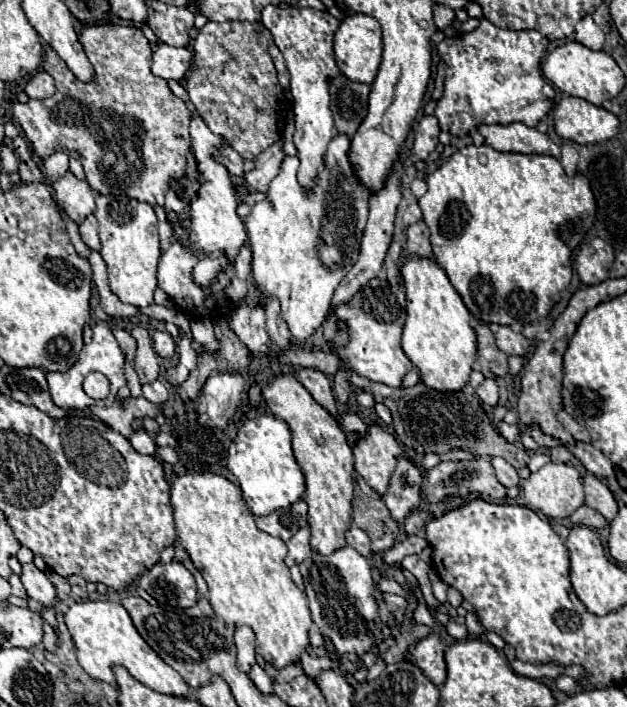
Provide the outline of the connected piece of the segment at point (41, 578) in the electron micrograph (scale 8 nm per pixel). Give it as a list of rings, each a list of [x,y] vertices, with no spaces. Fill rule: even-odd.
[[[32,562],[30,564],[22,564],[20,580],[22,580],[24,588],[26,588],[26,594],[30,598],[34,598],[36,602],[40,602],[40,604],[54,604],[56,602],[54,586],[48,582],[44,572],[38,570]]]

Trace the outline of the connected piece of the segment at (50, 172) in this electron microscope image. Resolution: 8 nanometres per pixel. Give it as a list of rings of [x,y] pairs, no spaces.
[[[54,152],[52,156],[42,158],[42,166],[44,166],[44,174],[50,182],[56,182],[62,174],[68,172],[68,154],[66,152]]]

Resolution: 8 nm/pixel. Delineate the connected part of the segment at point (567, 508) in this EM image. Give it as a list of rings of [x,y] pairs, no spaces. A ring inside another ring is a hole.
[[[556,462],[544,464],[538,472],[530,474],[530,478],[522,482],[522,490],[524,490],[526,506],[530,506],[532,510],[538,510],[542,514],[546,514],[552,520],[568,518],[576,508],[580,508],[584,504],[582,476],[570,464],[556,464]]]

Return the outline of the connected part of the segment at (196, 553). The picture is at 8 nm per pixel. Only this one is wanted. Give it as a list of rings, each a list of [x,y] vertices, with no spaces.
[[[188,472],[172,480],[170,506],[174,510],[178,542],[206,580],[208,602],[216,616],[230,626],[250,626],[256,634],[256,652],[276,668],[284,668],[286,664],[300,660],[302,652],[310,650],[308,628],[312,626],[312,618],[308,610],[308,598],[290,580],[290,570],[284,564],[286,544],[280,538],[258,530],[254,514],[248,512],[240,498],[240,488],[220,474]]]

